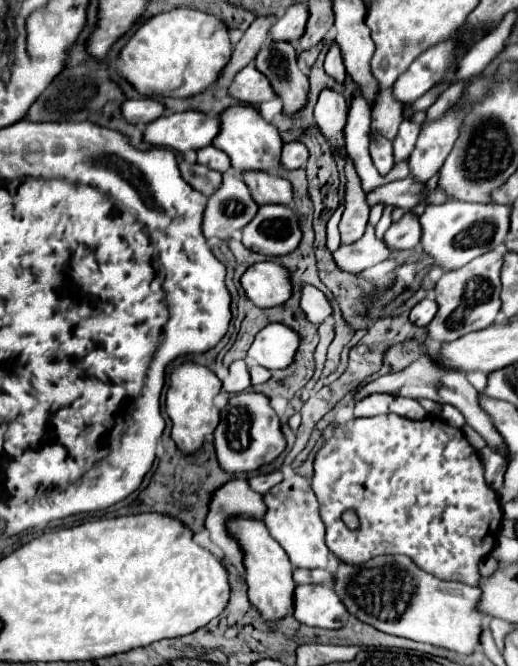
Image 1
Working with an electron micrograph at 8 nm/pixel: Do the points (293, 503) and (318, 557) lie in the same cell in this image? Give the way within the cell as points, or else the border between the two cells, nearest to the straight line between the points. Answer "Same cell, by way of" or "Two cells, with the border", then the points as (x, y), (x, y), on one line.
Same cell, by way of (313, 558)

